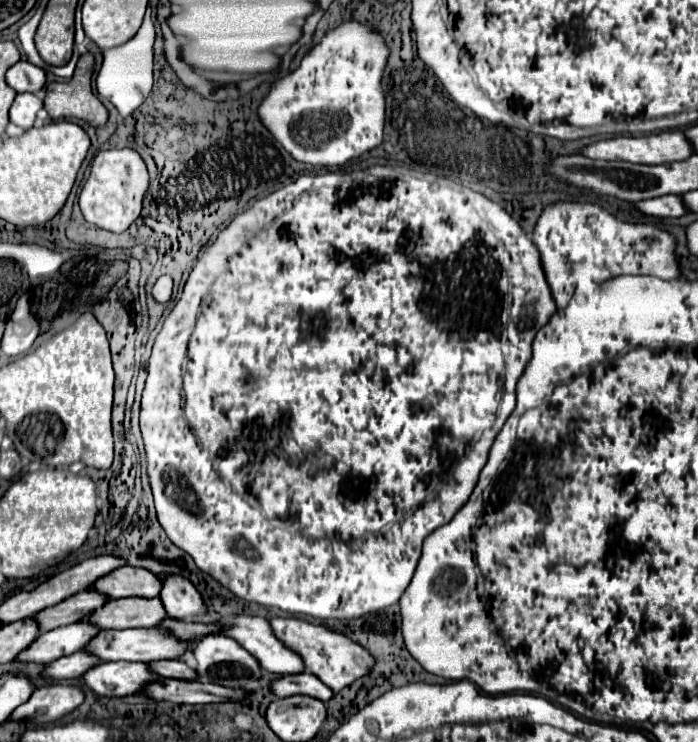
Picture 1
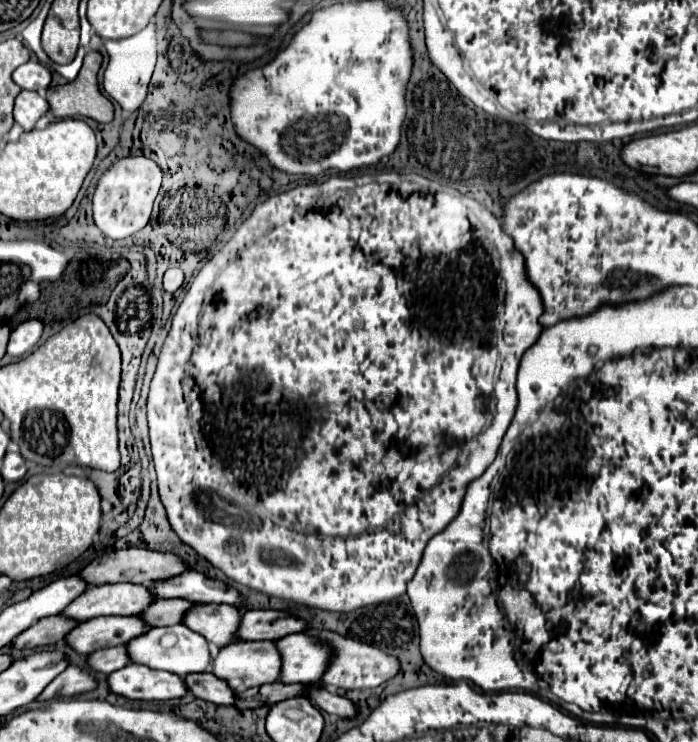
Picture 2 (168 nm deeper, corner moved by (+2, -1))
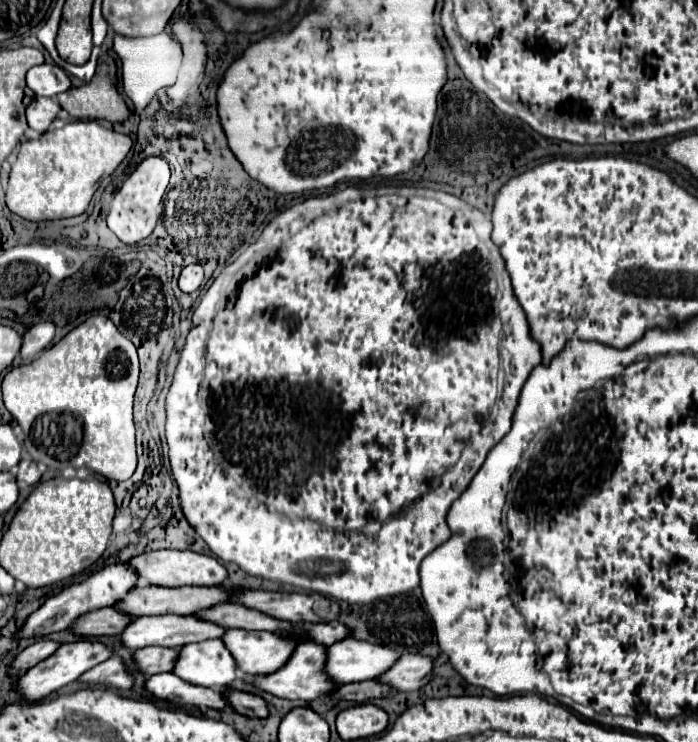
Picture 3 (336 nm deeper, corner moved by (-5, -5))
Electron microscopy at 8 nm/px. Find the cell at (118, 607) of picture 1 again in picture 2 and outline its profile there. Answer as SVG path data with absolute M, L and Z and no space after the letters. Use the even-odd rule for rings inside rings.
M156 600L142 616L150 626L174 626L174 624L182 624L184 614L192 608L194 604L188 600Z

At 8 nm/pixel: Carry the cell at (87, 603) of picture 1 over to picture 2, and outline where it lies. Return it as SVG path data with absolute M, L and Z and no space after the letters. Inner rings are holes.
M100 584L90 586L62 614L80 622L112 614L132 616L142 614L152 602L156 602L156 596L142 584Z

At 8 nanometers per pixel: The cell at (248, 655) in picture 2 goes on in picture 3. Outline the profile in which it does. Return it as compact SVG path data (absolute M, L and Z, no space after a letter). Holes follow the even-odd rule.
M299 642L293 650L293 654L289 656L289 660L275 672L265 674L265 676L253 676L251 684L263 692L269 692L273 696L279 698L287 698L287 700L317 700L321 696L325 696L335 684L323 674L323 666L325 666L325 646L315 644L315 642Z

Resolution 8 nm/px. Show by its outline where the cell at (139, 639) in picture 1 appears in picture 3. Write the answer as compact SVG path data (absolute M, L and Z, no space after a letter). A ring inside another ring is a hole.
M203 640L181 646L171 672L189 684L219 690L235 678L235 660L221 640Z

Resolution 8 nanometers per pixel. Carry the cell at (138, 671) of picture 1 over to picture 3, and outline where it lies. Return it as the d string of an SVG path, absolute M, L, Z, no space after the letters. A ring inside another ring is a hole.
M171 672L153 674L145 680L145 690L151 692L155 698L179 704L179 706L209 706L209 708L223 708L225 700L221 692L203 688L203 686L191 686L189 682L183 682L179 676Z

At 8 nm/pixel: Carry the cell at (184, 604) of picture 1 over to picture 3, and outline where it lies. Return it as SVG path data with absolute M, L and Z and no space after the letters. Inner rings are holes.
M229 628L223 634L223 644L237 662L243 674L267 674L287 662L295 642L279 638L273 632L249 632Z

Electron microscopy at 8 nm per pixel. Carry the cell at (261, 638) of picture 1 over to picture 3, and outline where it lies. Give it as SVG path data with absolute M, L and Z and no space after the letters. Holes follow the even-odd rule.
M345 638L327 646L325 674L335 684L373 680L379 678L379 674L383 674L391 662L395 662L395 656L399 656L395 650L379 644Z

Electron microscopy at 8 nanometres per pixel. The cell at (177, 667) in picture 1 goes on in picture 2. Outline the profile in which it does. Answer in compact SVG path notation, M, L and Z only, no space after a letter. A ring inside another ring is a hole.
M212 672L190 674L190 676L186 676L186 684L196 698L202 698L202 700L208 700L214 704L222 704L222 706L236 704L236 692L232 692L228 682L216 678Z

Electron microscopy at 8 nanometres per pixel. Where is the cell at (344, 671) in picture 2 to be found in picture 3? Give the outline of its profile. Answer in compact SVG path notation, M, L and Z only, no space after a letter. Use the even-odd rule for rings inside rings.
M403 654L387 672L379 676L377 682L393 688L395 692L411 692L429 682L431 668L431 658L421 654Z

